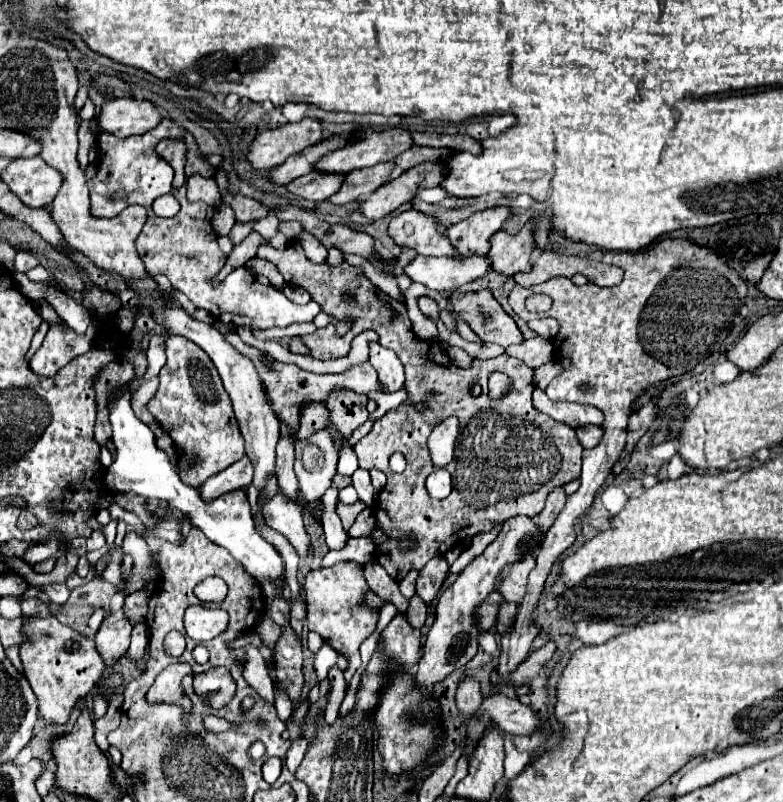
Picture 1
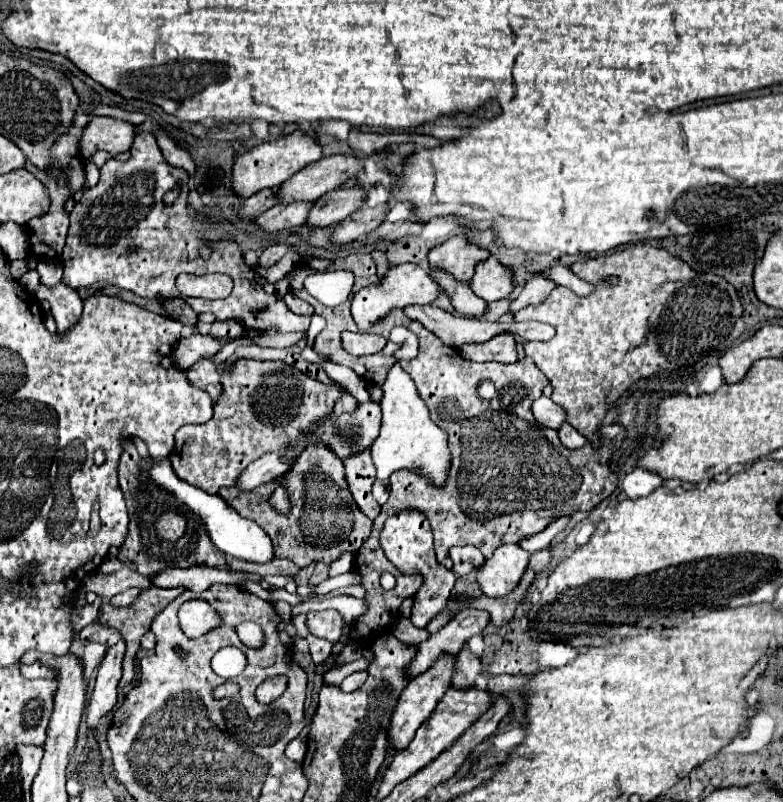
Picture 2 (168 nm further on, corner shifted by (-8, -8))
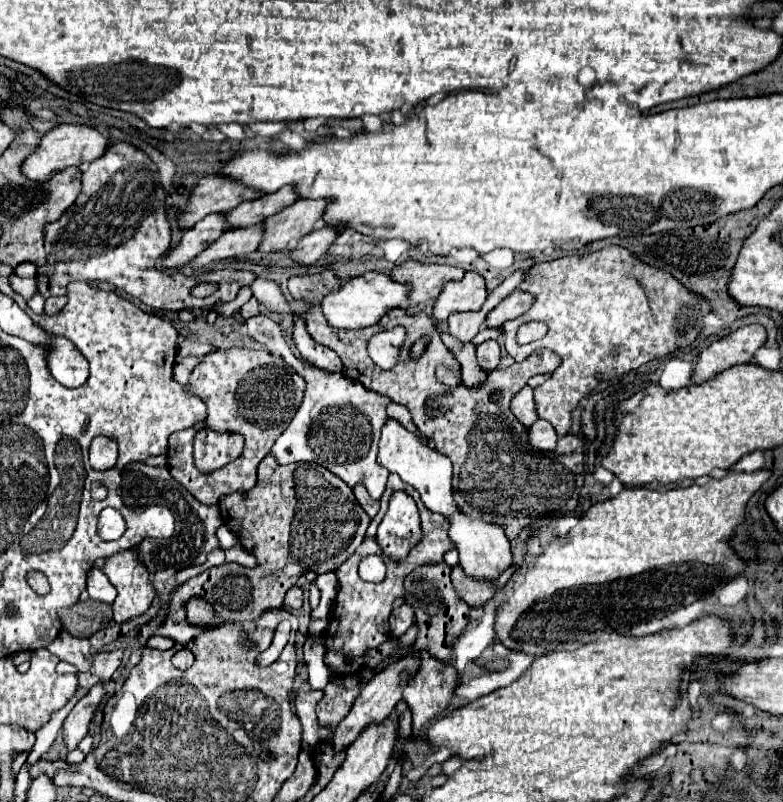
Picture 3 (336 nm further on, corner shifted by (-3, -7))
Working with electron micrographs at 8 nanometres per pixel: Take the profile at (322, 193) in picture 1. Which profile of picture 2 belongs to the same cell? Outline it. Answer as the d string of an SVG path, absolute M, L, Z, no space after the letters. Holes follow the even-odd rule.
M294 201L294 203L278 203L260 217L256 217L256 225L260 225L266 233L278 233L296 225L302 225L308 217L308 209L312 203Z

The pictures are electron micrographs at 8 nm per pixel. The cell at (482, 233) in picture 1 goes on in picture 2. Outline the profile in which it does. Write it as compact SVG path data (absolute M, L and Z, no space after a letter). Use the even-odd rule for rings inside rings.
M456 235L430 249L428 267L446 271L460 283L468 283L474 275L474 267L486 257L488 253L470 243L466 235Z

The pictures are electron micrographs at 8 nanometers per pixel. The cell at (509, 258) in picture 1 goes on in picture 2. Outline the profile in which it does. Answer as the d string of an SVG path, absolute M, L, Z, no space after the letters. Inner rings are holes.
M488 257L480 265L476 265L474 277L470 281L470 289L488 303L504 299L514 289L512 271L504 265L500 265L494 257Z

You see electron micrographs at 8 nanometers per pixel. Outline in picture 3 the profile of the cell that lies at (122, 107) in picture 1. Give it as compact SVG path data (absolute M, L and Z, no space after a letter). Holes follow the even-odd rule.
M59 124L57 128L53 128L51 132L45 134L43 142L39 144L39 148L23 162L23 174L27 174L31 180L39 180L39 182L47 180L57 170L63 170L67 166L89 164L89 162L105 156L107 144L109 144L109 138L105 134L101 134L97 128L93 128L93 126L85 126L85 124Z

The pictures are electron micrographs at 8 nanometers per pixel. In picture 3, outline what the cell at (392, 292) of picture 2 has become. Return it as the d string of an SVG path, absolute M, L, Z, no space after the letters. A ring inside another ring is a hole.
M367 272L367 274L361 274L361 276L353 278L353 280L349 280L339 292L327 294L321 300L321 306L323 306L325 318L327 318L327 322L331 326L359 330L359 328L379 324L383 314L387 314L393 308L399 308L399 306L407 304L409 296L411 296L411 290L413 290L411 284L401 284L401 282L393 280L389 274Z

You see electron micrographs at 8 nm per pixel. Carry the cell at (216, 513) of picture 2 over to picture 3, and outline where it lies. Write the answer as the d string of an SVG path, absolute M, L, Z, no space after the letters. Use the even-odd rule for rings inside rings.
M221 524L219 528L217 528L217 538L219 538L219 546L223 548L223 550L227 550L227 548L235 548L235 546L241 546L241 542L239 542L239 538L225 526L225 524Z

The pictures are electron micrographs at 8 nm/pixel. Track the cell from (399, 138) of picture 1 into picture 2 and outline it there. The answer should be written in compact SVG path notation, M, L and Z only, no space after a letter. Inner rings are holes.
M348 155L322 157L320 161L296 173L296 177L284 181L284 185L280 185L278 191L274 193L278 203L316 201L324 193L340 187L350 177L356 177L360 171L364 169L356 157L348 157Z

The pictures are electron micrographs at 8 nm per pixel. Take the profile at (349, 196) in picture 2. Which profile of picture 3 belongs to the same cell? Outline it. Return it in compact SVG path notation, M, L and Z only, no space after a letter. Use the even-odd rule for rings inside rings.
M297 200L283 212L265 220L265 236L259 244L259 250L273 252L295 246L303 236L315 230L327 208L327 200Z

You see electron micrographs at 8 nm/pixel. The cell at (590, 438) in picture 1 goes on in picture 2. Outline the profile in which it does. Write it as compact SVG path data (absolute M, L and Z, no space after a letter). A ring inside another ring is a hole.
M566 423L558 429L558 439L560 439L560 443L562 443L566 449L578 449L578 447L582 447L584 441L586 441L584 435L580 435L576 429L572 429L572 427L566 425Z

